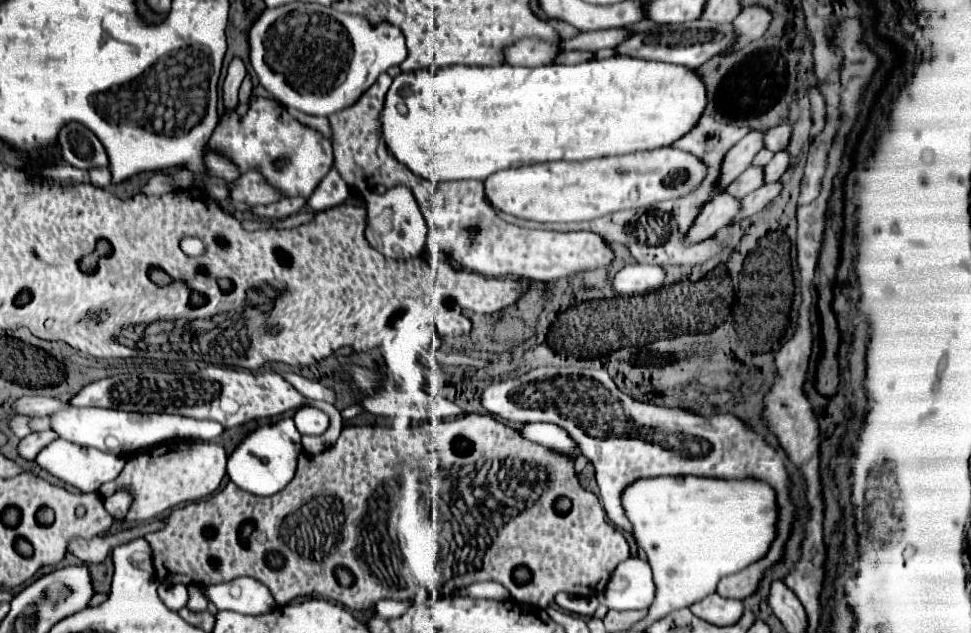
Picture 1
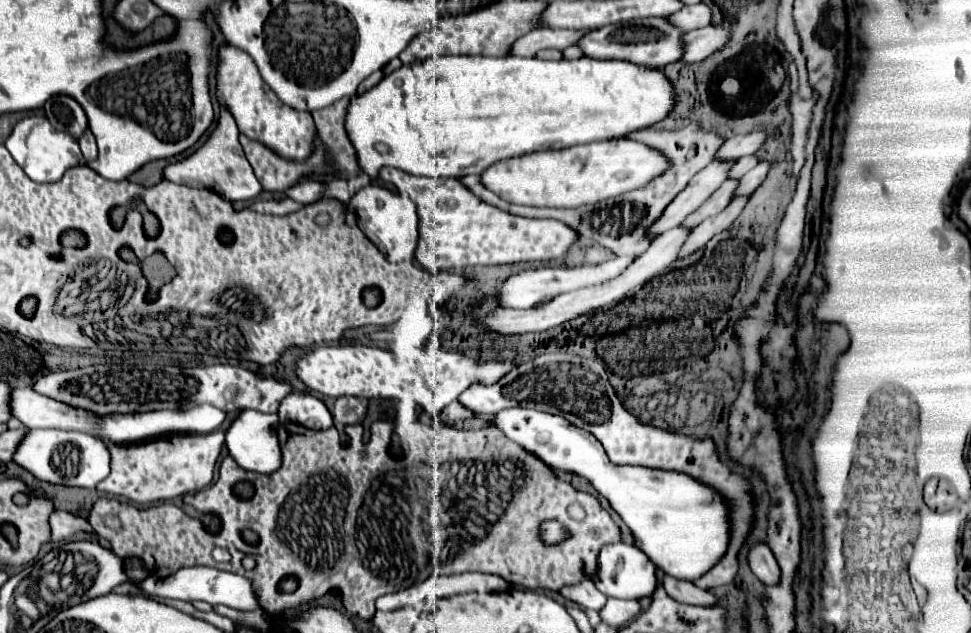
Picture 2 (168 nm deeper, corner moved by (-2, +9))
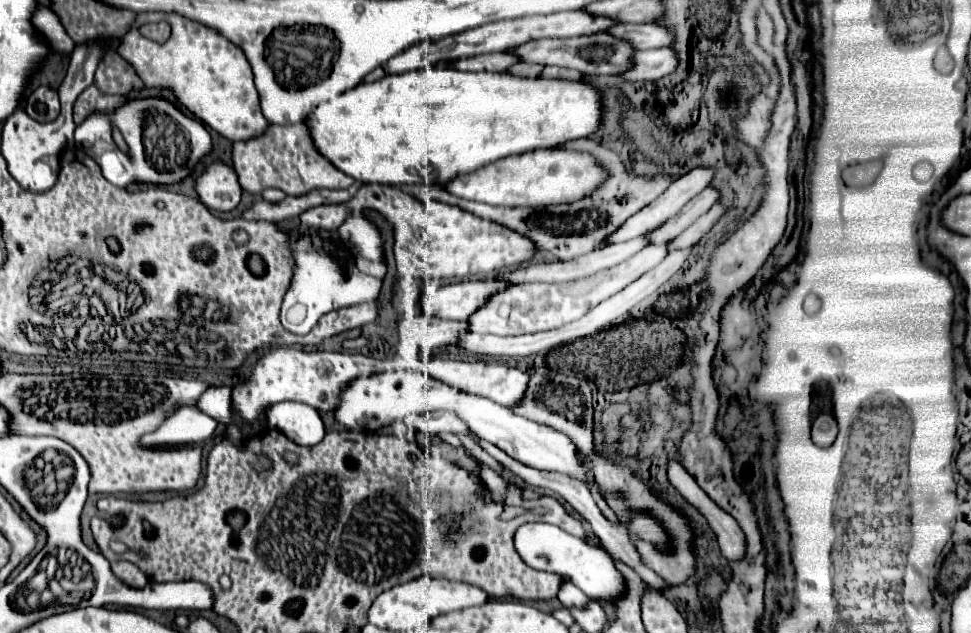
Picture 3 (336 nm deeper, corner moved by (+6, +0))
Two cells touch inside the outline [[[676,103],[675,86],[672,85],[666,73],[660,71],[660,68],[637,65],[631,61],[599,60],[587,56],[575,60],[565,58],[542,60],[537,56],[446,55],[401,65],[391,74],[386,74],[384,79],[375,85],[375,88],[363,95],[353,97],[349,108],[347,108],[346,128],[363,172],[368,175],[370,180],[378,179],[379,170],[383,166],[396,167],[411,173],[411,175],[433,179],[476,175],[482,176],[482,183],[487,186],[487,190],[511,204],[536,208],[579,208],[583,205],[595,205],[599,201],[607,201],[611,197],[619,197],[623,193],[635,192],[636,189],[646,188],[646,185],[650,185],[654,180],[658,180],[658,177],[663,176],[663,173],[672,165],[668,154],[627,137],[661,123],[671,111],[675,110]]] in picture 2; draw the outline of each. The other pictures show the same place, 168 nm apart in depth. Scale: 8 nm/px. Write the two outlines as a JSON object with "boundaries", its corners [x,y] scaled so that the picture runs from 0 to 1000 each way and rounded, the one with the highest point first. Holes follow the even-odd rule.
{"boundaries":[[[[459,87],[443,90],[421,103],[413,103],[403,117],[398,117],[386,139],[364,153],[359,171],[357,171],[356,202],[367,239],[374,272],[381,284],[390,280],[390,269],[394,262],[408,264],[423,276],[439,278],[446,283],[475,281],[479,278],[496,278],[502,265],[513,258],[513,254],[525,253],[528,248],[538,248],[547,242],[563,240],[563,237],[583,235],[594,229],[604,229],[616,223],[641,221],[661,204],[670,202],[671,197],[681,194],[683,188],[695,174],[697,163],[695,136],[692,134],[686,115],[680,107],[656,103],[650,96],[641,95],[617,95],[611,90],[598,90],[586,95],[558,95],[554,90],[533,90],[525,87],[522,90],[502,90],[497,87]]],[[[645,216],[513,254],[496,273],[496,289],[502,300],[526,322],[596,329],[665,297],[682,280],[691,261],[691,250],[684,239]]]]}

